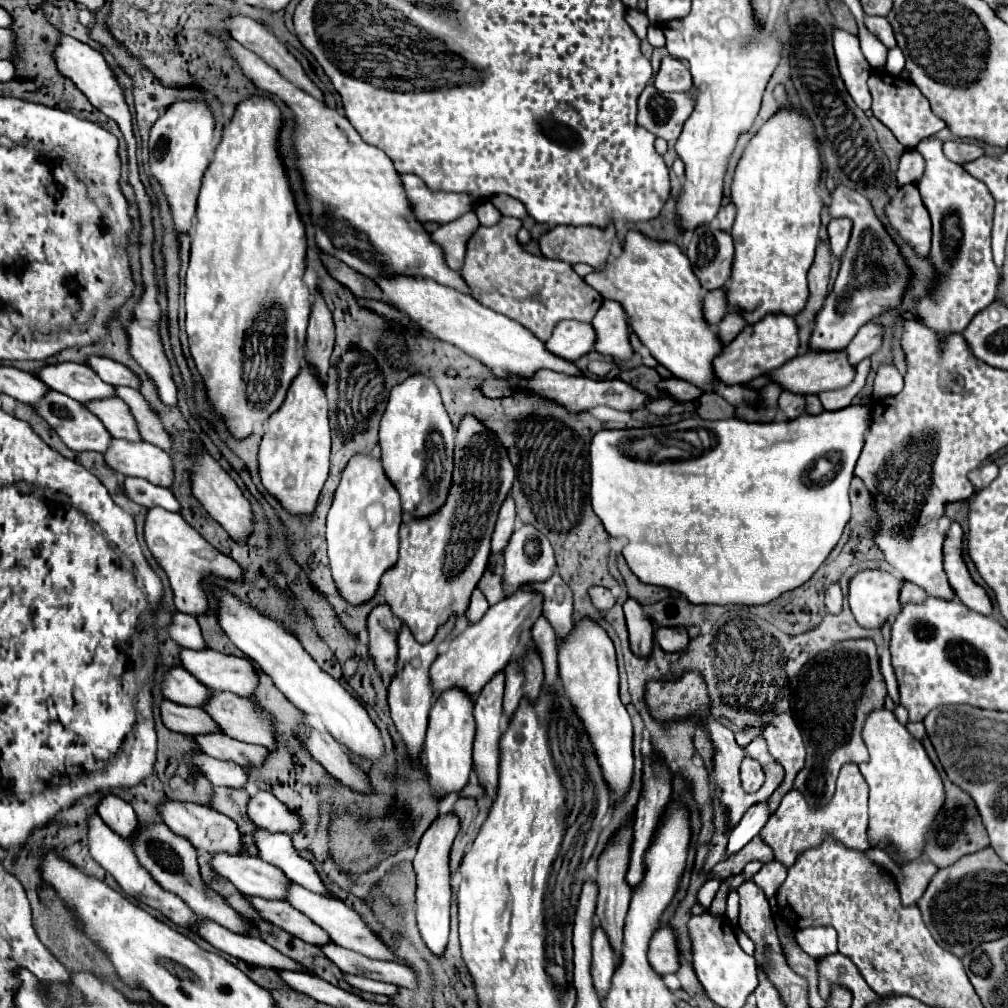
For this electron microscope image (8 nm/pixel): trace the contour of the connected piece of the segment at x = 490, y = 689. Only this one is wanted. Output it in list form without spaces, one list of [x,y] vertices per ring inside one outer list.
[[[498,672],[482,692],[476,696],[476,740],[474,740],[474,766],[482,784],[498,782],[498,738],[502,734],[502,696],[504,696],[504,672]]]

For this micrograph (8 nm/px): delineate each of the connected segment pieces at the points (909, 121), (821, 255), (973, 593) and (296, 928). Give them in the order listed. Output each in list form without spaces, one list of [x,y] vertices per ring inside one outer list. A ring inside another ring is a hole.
[[[872,72],[868,78],[868,88],[872,94],[872,114],[884,126],[888,126],[892,134],[898,138],[898,142],[906,148],[916,148],[920,140],[934,136],[946,126],[944,120],[940,120],[930,110],[930,102],[926,100],[926,96],[922,96],[922,92],[910,80],[892,76],[888,72]]]
[[[820,240],[820,242],[818,242],[818,248],[816,248],[814,264],[810,266],[810,272],[808,272],[810,300],[808,300],[806,308],[796,316],[798,326],[806,326],[808,322],[812,322],[814,314],[820,310],[820,306],[822,306],[822,298],[828,294],[830,266],[832,266],[832,254],[830,254],[828,242],[826,242],[826,240]]]
[[[952,524],[944,540],[944,570],[948,574],[950,586],[964,604],[978,614],[990,616],[992,600],[988,592],[982,586],[978,586],[970,576],[970,570],[962,556],[962,538],[964,538],[962,526]]]
[[[246,896],[246,898],[260,912],[260,916],[272,922],[274,926],[280,926],[286,932],[316,946],[330,944],[330,936],[326,936],[326,932],[322,932],[322,928],[318,928],[310,918],[302,916],[302,912],[298,912],[296,908],[290,908],[290,904],[278,902],[278,900],[272,902],[272,900],[264,900],[258,896]]]

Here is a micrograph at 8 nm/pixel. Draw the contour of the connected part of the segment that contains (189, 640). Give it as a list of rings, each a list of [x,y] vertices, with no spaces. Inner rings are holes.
[[[178,612],[174,616],[172,628],[170,628],[170,636],[184,648],[206,648],[206,644],[202,640],[202,632],[198,628],[198,622],[190,614]]]

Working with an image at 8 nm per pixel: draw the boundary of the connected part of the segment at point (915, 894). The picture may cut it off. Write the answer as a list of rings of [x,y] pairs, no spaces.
[[[916,860],[914,864],[908,864],[906,868],[896,870],[896,884],[904,906],[914,906],[924,896],[932,876],[938,872],[938,866],[934,866],[930,860]]]

